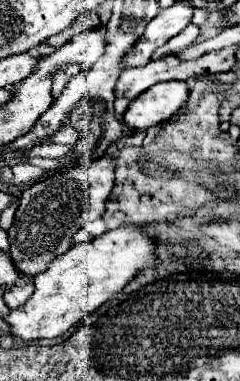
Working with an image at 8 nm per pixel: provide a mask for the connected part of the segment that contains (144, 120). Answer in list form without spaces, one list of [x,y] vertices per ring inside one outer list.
[[[183,80],[159,82],[147,88],[123,114],[123,120],[133,130],[147,130],[167,122],[189,100],[189,88]]]

